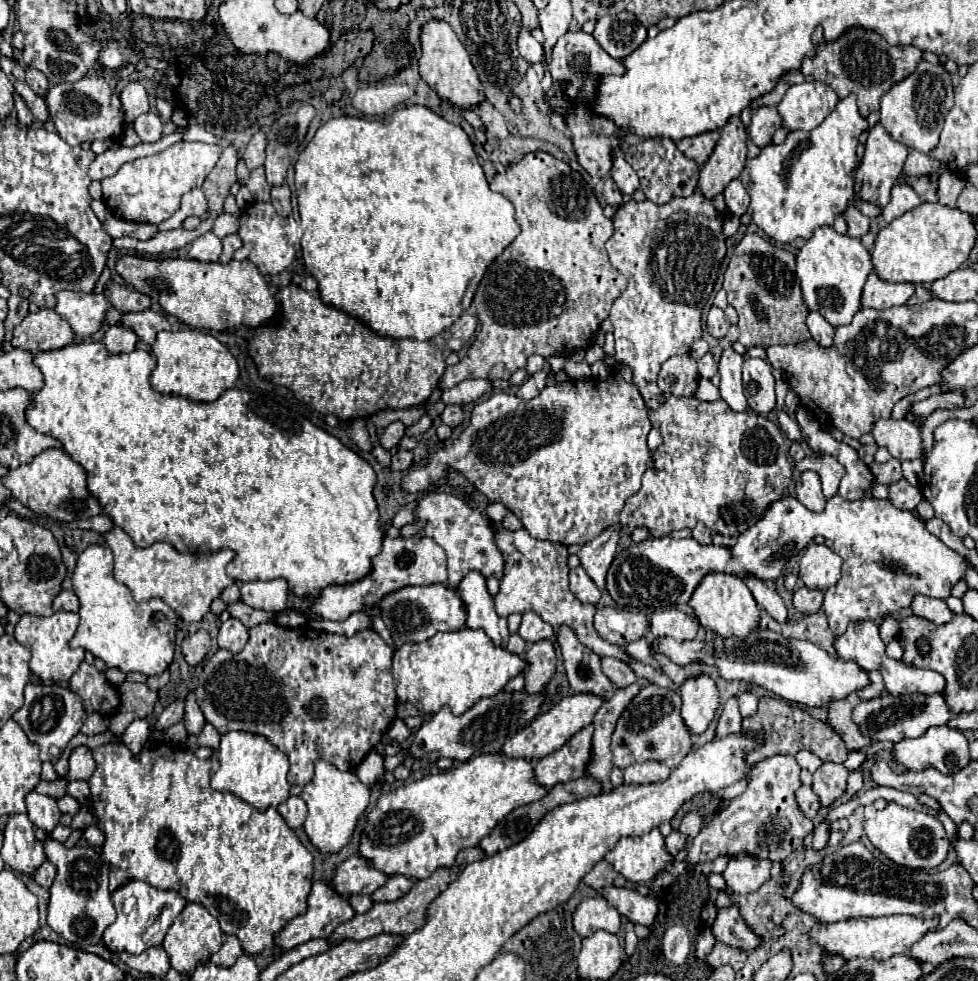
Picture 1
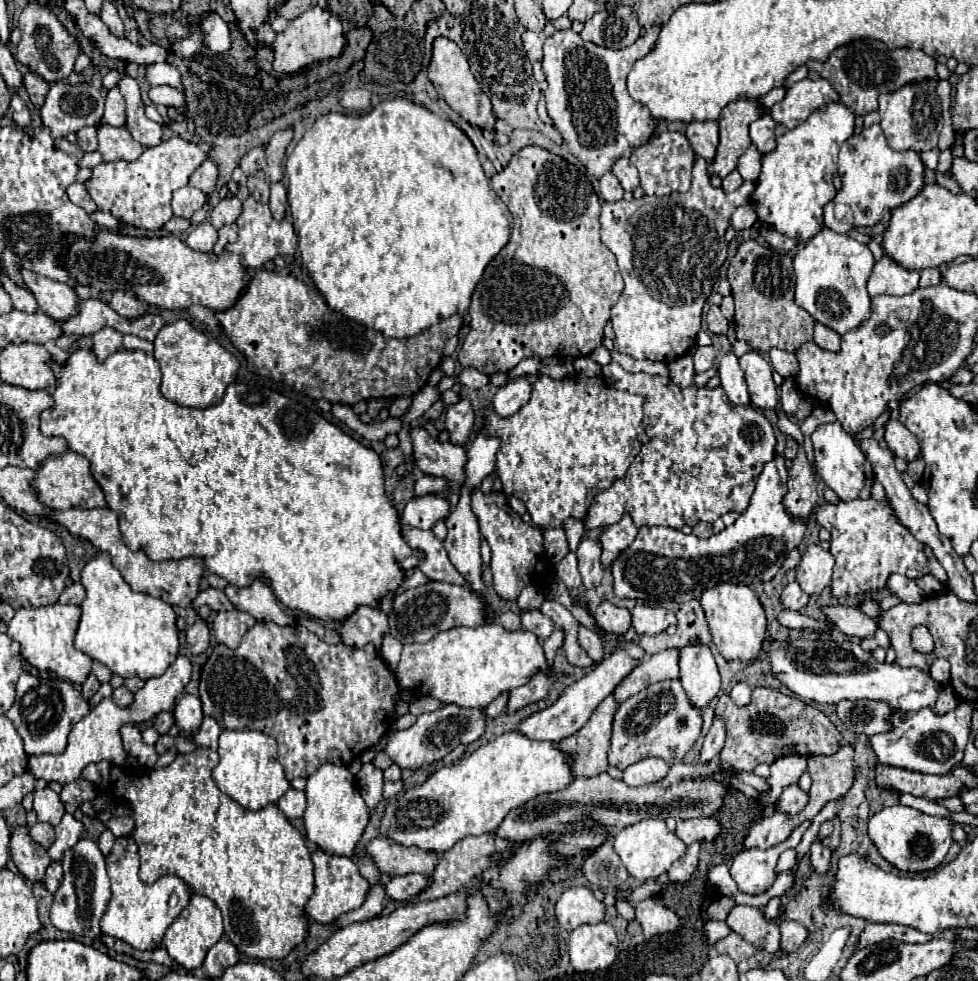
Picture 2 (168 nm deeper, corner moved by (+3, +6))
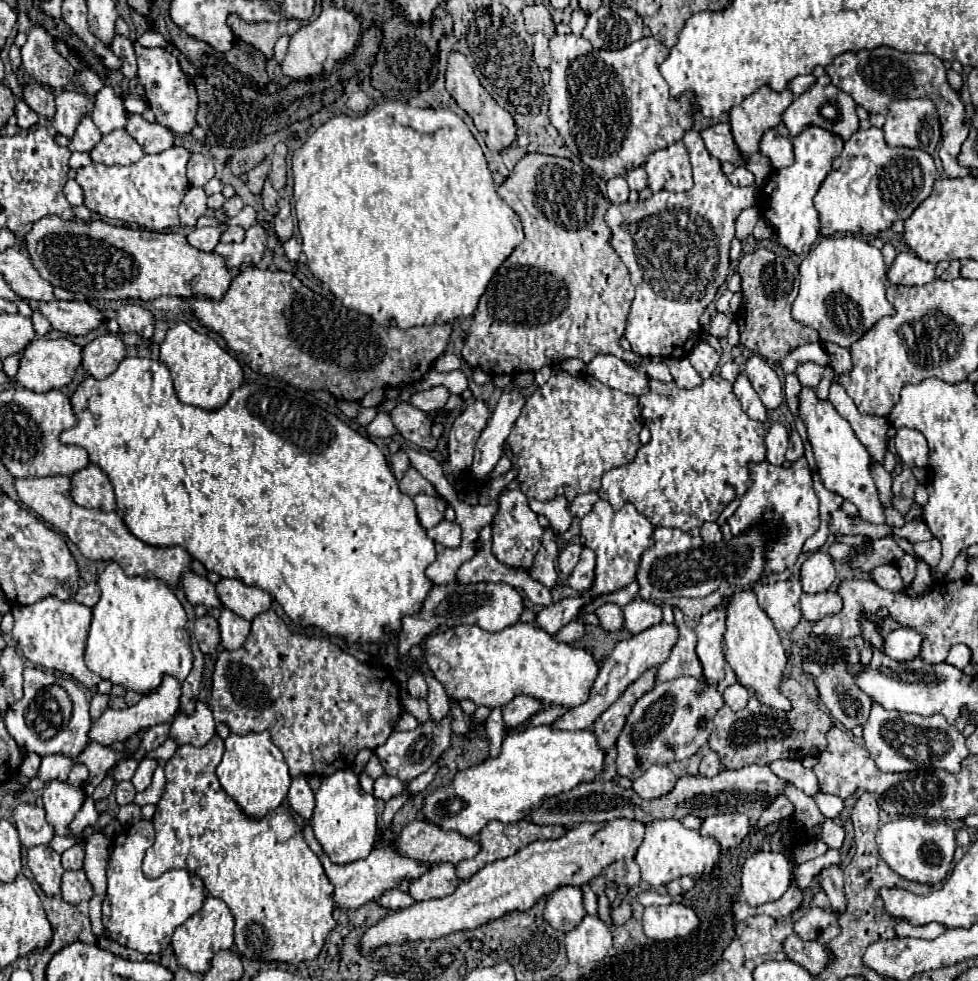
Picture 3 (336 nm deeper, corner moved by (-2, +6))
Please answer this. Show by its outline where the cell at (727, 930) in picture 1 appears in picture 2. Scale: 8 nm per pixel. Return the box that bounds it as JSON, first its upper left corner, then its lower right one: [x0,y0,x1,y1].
[726,904,780,954]

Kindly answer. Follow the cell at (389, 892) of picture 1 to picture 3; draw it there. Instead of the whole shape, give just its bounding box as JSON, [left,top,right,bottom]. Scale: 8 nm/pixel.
[409,862,461,902]

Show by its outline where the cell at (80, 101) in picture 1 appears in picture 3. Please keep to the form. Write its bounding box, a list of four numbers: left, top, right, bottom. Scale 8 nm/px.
[51,92,93,140]

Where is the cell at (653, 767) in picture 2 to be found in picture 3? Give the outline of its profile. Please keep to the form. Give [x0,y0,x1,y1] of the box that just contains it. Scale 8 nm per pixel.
[633,764,675,800]

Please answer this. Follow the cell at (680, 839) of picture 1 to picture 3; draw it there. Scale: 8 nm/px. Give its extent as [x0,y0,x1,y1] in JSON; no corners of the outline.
[699,814,751,848]

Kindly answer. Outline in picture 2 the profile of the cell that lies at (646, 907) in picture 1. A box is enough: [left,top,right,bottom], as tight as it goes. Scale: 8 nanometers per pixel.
[636,898,680,940]

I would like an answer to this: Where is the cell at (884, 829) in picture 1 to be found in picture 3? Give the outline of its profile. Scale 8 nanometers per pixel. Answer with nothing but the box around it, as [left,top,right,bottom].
[877,818,955,886]

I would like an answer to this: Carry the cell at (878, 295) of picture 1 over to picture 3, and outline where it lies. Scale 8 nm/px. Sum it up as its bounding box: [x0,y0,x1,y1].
[887,252,935,286]

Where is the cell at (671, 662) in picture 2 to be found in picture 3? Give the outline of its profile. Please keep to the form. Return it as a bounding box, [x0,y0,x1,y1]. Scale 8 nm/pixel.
[657,608,703,682]

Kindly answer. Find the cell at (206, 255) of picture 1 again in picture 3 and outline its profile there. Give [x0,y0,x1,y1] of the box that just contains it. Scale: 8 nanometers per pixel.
[187,226,221,252]

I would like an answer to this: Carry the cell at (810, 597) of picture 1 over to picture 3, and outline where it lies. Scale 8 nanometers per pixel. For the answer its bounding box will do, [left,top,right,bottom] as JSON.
[749,580,803,636]

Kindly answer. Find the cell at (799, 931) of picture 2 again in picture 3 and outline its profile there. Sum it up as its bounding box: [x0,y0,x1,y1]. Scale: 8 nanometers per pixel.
[795,908,841,944]

